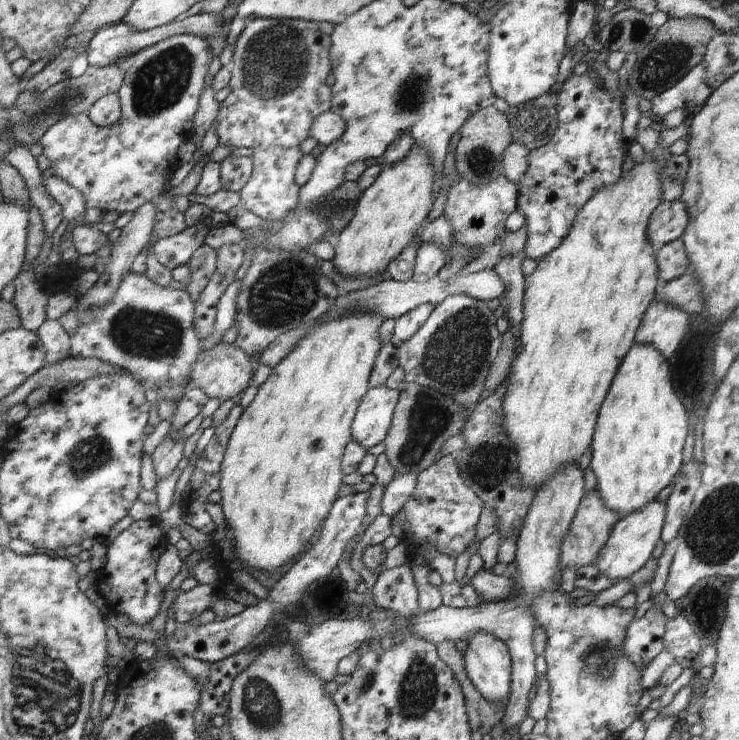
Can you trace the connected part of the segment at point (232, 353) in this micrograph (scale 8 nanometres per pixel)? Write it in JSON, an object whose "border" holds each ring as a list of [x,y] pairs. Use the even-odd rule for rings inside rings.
{"border":[[[221,342],[213,350],[201,352],[201,358],[193,368],[189,384],[197,386],[199,390],[205,390],[209,398],[219,398],[221,402],[225,402],[225,400],[237,402],[243,396],[245,388],[251,386],[251,382],[253,382],[251,378],[253,378],[255,370],[257,370],[257,360],[255,358],[251,358],[245,350],[241,350],[235,344],[231,346],[227,342]]]}

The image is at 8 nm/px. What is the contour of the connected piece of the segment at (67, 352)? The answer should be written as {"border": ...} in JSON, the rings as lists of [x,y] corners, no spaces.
{"border":[[[47,320],[45,326],[37,332],[41,340],[45,342],[45,348],[49,352],[47,362],[53,366],[57,362],[63,362],[65,358],[71,356],[73,348],[73,338],[65,332],[65,328],[57,320]]]}

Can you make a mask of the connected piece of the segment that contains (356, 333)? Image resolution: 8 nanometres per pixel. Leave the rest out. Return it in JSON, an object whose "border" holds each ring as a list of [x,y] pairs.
{"border":[[[355,312],[355,314],[339,316],[339,318],[333,318],[333,320],[325,322],[325,324],[315,326],[297,344],[297,348],[293,348],[291,354],[275,370],[271,370],[271,376],[267,378],[267,382],[263,386],[259,386],[259,392],[257,392],[255,400],[251,402],[251,406],[241,416],[241,420],[239,420],[235,432],[233,432],[233,438],[231,438],[231,444],[229,444],[229,450],[227,450],[227,458],[223,462],[223,484],[221,484],[221,490],[219,490],[223,494],[221,508],[223,508],[223,514],[227,518],[227,528],[233,534],[233,540],[237,542],[235,544],[235,552],[237,552],[237,558],[239,558],[241,564],[245,564],[245,566],[249,566],[253,570],[261,570],[261,572],[269,572],[269,570],[277,572],[279,568],[289,564],[293,558],[301,556],[305,552],[305,548],[309,548],[313,536],[317,536],[317,532],[323,528],[323,524],[327,522],[329,514],[333,512],[333,506],[339,500],[339,494],[341,494],[341,488],[343,488],[345,452],[349,448],[349,442],[355,440],[353,424],[357,420],[357,412],[361,408],[361,400],[369,392],[369,376],[373,372],[375,360],[377,360],[379,350],[381,350],[379,326],[383,322],[385,322],[385,318],[381,314],[377,314],[377,312]]]}

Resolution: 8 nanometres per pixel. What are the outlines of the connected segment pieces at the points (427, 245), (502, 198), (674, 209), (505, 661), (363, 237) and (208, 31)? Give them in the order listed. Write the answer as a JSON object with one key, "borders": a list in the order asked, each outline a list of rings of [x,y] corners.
{"borders":[[[[423,242],[417,248],[417,254],[415,254],[411,280],[415,280],[415,282],[429,282],[439,272],[439,268],[443,264],[447,264],[443,246],[435,244],[435,242]]],[[[457,174],[457,182],[449,188],[443,216],[453,226],[453,242],[459,246],[467,246],[473,258],[483,252],[487,244],[491,244],[497,236],[505,234],[505,218],[517,210],[517,186],[509,182],[505,176],[493,178],[483,186],[473,186],[465,178]]],[[[681,200],[675,202],[661,202],[649,216],[647,222],[647,240],[651,242],[653,250],[679,240],[687,228],[689,214]]],[[[477,632],[463,652],[467,678],[489,702],[507,702],[511,688],[511,656],[493,634]]],[[[413,146],[401,162],[391,166],[381,166],[381,174],[371,188],[365,188],[361,202],[357,206],[357,216],[351,220],[349,228],[335,242],[333,264],[337,272],[349,276],[377,276],[385,270],[389,258],[401,254],[413,242],[419,224],[427,218],[433,200],[437,198],[435,186],[437,174],[431,166],[431,158],[419,146]]],[[[199,14],[199,16],[185,16],[185,18],[179,18],[175,22],[169,22],[161,28],[155,28],[155,30],[149,30],[149,32],[137,32],[133,30],[129,24],[113,24],[113,26],[107,26],[103,30],[97,32],[97,36],[91,40],[89,48],[87,48],[87,54],[89,54],[89,64],[91,66],[97,66],[97,68],[107,68],[107,66],[115,66],[117,60],[125,54],[139,54],[147,48],[153,48],[155,44],[161,44],[163,40],[169,40],[169,38],[175,38],[175,36],[201,36],[201,38],[207,38],[207,36],[213,36],[221,30],[221,26],[225,24],[225,16],[219,16],[219,14]]]]}

